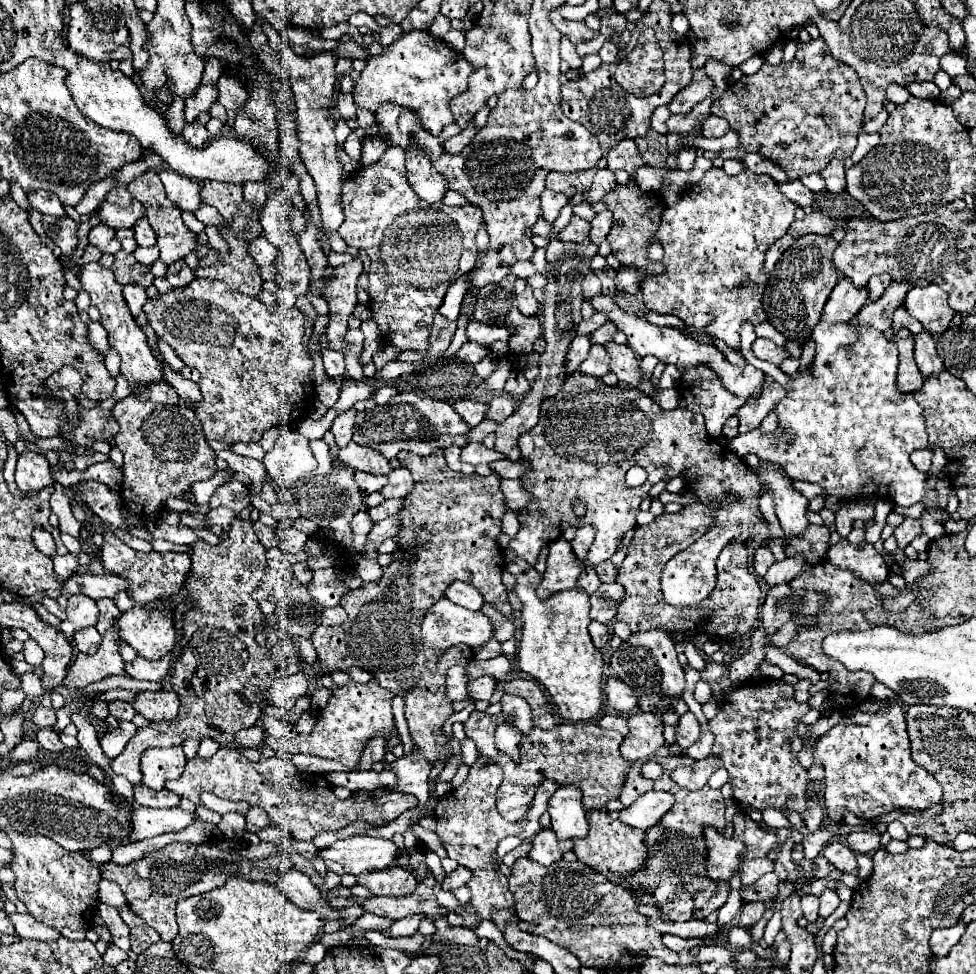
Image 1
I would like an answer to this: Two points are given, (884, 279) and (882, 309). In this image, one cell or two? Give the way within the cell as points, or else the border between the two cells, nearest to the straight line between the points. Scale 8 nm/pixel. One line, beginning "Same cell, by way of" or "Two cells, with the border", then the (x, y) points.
Two cells, with the border (868, 301), (879, 300), (879, 298), (881, 298), (881, 296), (883, 296), (883, 294), (885, 293), (886, 287), (889, 287), (892, 281)

